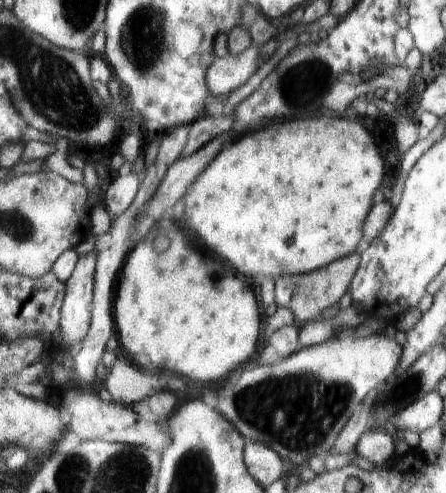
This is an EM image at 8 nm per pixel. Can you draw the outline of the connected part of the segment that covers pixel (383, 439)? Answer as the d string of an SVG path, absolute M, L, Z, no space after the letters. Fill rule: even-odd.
M369 427L362 433L362 437L355 447L355 452L364 457L366 461L370 461L376 466L382 466L394 457L394 444L395 441L387 431Z

